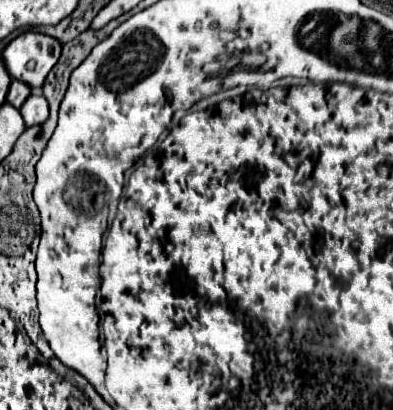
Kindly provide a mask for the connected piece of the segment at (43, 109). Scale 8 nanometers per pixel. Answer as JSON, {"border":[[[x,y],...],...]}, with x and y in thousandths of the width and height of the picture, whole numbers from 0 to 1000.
{"border":[[[84,224],[64,254],[53,259],[53,283],[64,293],[64,307],[89,307],[89,302],[109,302],[125,288],[125,254],[115,244],[109,229]]]}

